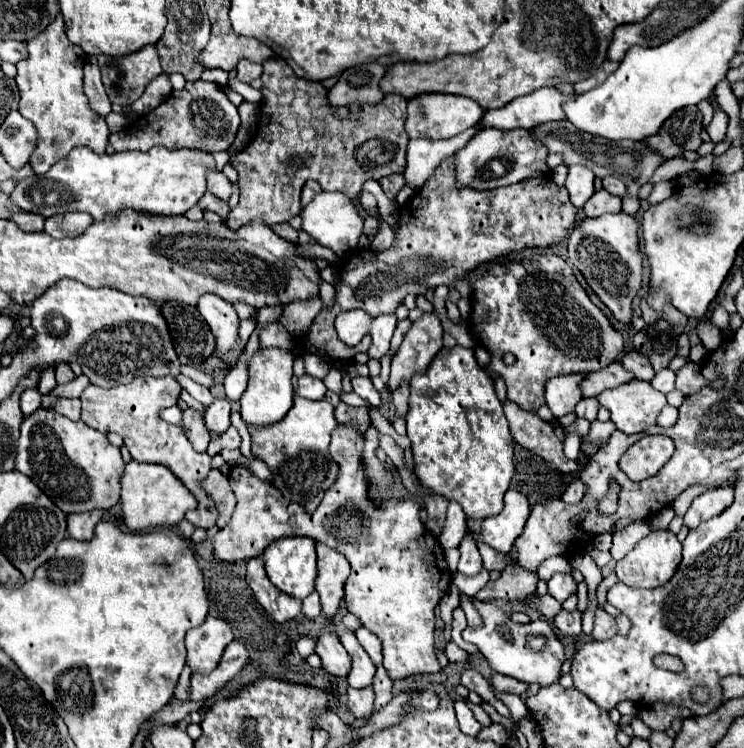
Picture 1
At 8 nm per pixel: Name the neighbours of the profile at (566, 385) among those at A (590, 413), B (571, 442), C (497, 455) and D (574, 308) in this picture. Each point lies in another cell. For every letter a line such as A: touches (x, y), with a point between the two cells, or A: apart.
A: touches (577, 403)
B: apart
C: apart
D: touches (555, 377)

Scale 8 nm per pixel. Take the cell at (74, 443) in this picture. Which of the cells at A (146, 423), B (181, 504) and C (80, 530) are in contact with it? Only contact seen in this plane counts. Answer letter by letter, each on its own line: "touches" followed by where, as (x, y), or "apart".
A: touches (93, 427)
B: touches (121, 485)
C: touches (87, 511)

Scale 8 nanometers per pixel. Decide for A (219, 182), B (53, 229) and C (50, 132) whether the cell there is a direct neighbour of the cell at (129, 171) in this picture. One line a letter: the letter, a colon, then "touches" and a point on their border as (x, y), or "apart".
A: touches (206, 176)
B: touches (73, 211)
C: touches (67, 157)

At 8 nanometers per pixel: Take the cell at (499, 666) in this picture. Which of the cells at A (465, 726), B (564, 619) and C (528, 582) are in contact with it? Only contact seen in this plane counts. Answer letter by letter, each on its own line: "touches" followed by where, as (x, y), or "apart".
A: apart
B: touches (555, 628)
C: touches (480, 600)

